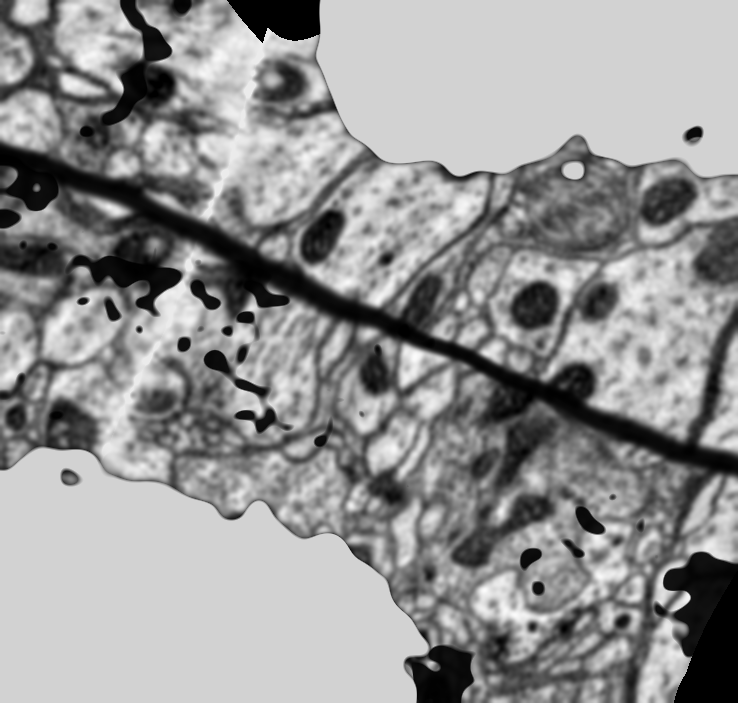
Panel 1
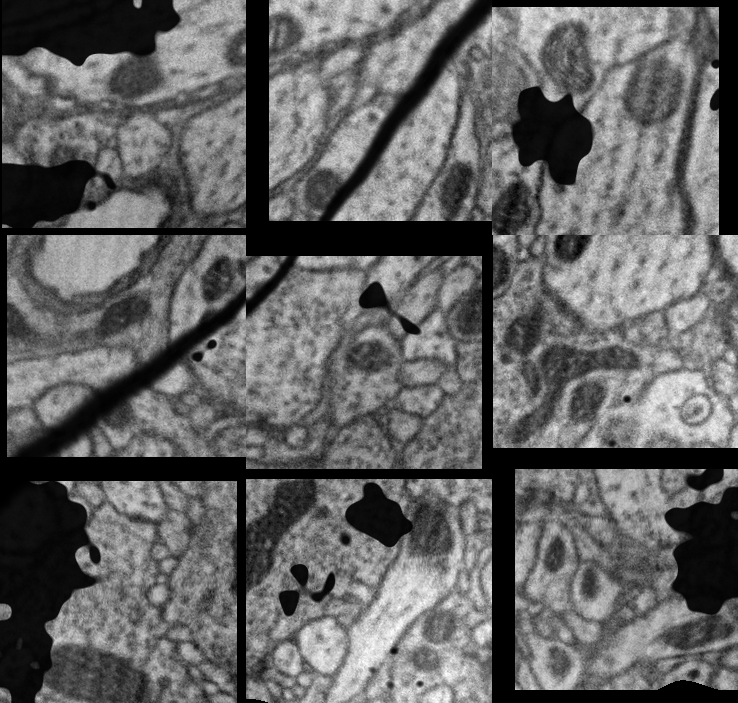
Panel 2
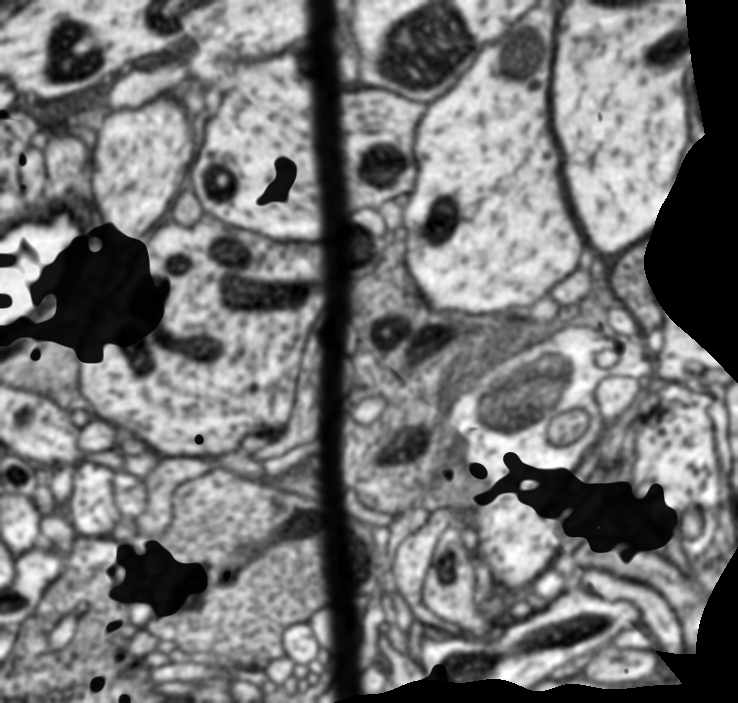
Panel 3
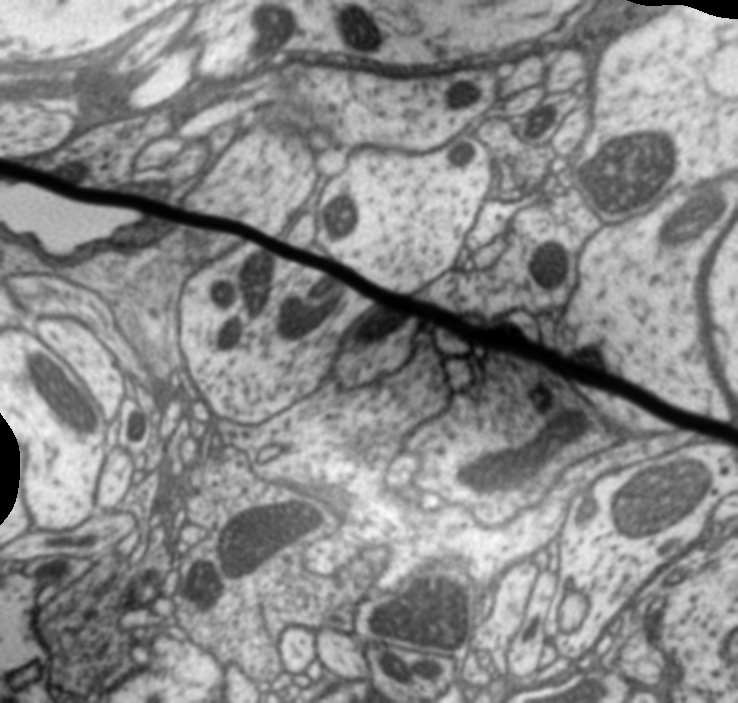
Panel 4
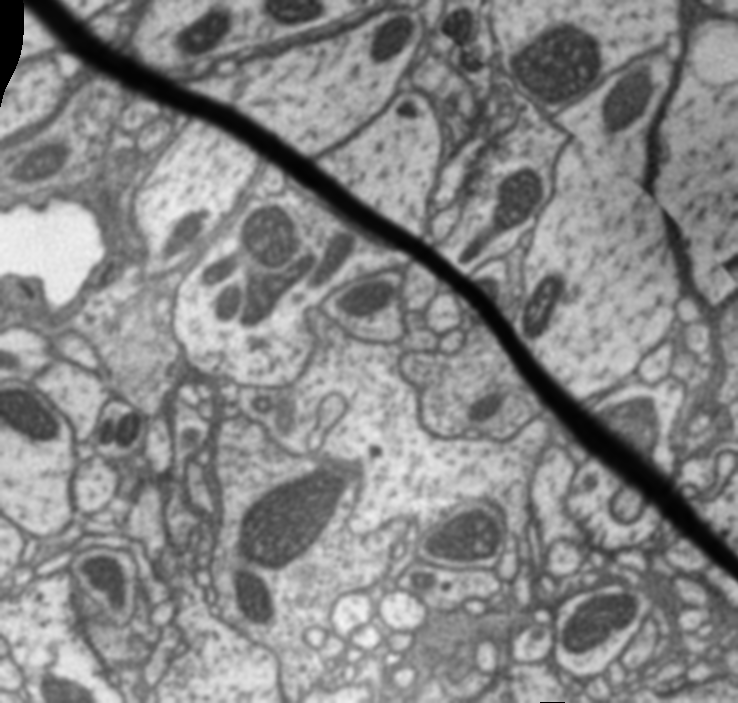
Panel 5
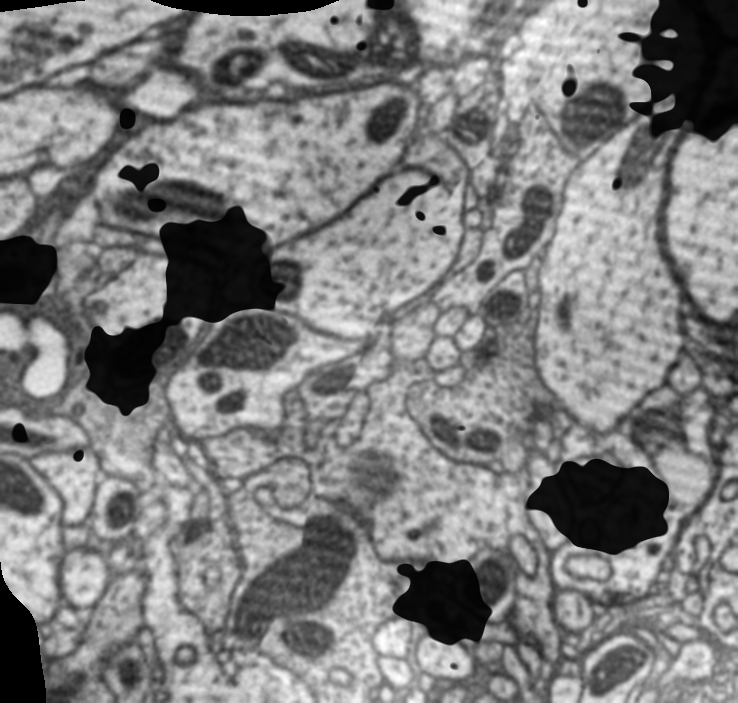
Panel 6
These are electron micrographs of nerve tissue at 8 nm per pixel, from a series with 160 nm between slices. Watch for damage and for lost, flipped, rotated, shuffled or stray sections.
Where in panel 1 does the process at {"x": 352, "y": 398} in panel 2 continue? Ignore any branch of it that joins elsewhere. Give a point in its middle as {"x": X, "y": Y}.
{"x": 367, "y": 389}

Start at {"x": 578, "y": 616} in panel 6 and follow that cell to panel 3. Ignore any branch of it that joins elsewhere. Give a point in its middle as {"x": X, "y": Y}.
{"x": 448, "y": 590}

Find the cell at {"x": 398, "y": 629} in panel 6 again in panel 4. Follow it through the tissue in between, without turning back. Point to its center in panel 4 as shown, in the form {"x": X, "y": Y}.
{"x": 297, "y": 650}

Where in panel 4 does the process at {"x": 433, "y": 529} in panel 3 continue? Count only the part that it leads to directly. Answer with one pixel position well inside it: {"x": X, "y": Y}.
{"x": 507, "y": 613}

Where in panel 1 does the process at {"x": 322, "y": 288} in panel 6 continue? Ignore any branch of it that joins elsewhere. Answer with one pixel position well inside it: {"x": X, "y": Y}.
{"x": 379, "y": 227}

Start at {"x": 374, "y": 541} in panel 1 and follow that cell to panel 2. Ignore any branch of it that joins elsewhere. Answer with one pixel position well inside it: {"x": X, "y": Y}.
{"x": 431, "y": 546}

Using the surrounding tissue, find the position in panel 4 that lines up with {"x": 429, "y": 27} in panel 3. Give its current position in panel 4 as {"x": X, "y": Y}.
{"x": 654, "y": 143}

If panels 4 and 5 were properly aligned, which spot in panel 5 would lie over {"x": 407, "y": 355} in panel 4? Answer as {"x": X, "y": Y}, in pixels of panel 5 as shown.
{"x": 418, "y": 332}

